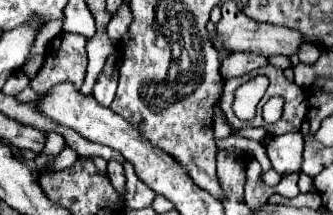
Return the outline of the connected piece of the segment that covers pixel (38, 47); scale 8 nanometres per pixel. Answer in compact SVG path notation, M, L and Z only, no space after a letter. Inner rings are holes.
M62 18L60 20L54 20L54 22L50 22L50 24L46 24L44 28L42 28L42 32L38 32L38 38L36 38L36 42L32 44L32 48L34 50L30 50L30 54L28 54L28 58L26 58L26 62L30 60L30 58L34 58L34 56L38 56L38 54L42 54L44 52L44 48L46 48L46 44L58 34L62 30Z

